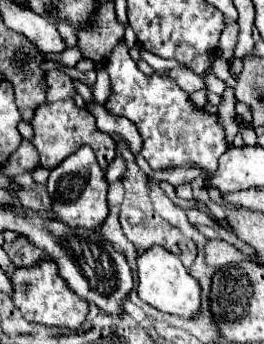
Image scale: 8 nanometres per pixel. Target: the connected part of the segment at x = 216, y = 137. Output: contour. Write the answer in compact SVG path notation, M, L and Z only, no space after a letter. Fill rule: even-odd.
M124 39L112 49L106 69L110 75L112 93L104 107L112 115L128 117L138 127L144 143L140 155L150 163L152 169L196 167L202 171L214 171L218 167L218 157L230 145L216 115L198 107L190 95L174 83L174 79L142 75L136 67L136 61L128 53Z

